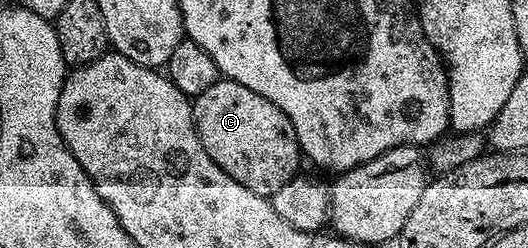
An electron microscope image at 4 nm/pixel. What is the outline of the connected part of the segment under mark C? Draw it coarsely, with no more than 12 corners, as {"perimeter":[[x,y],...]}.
{"perimeter":[[240,82],[193,99],[197,136],[270,196],[300,173],[289,116]]}

